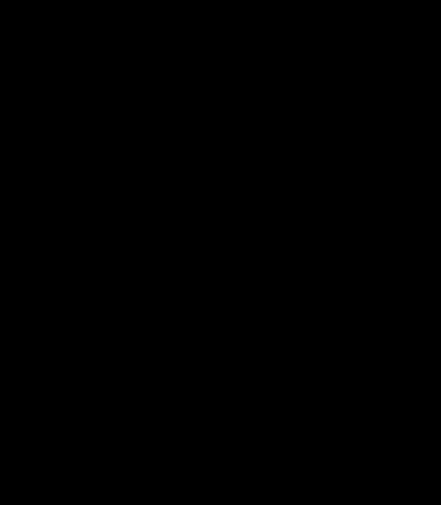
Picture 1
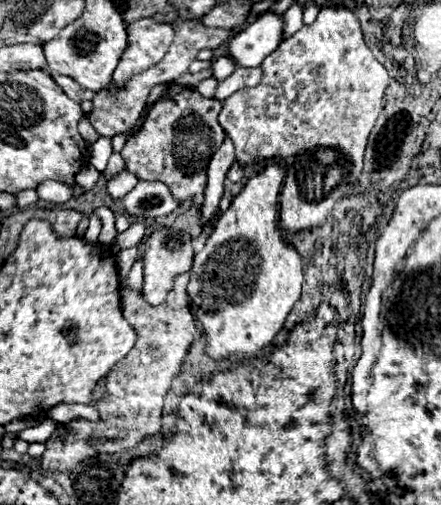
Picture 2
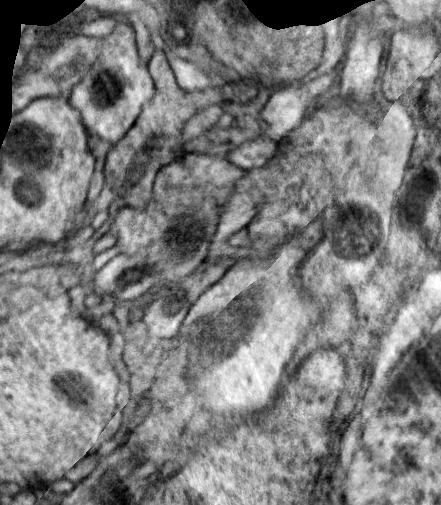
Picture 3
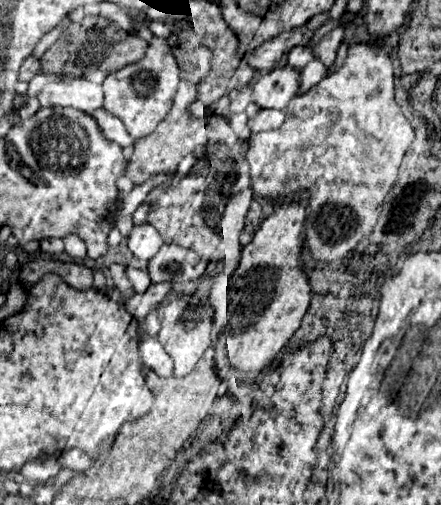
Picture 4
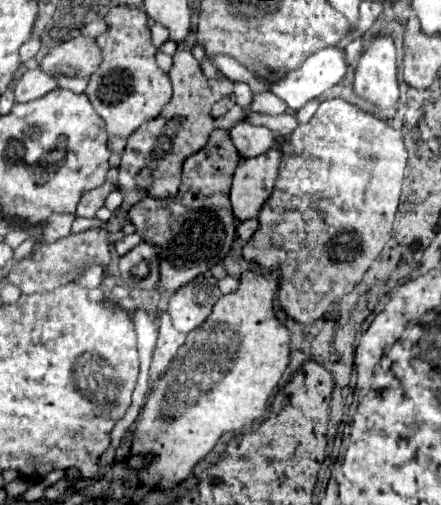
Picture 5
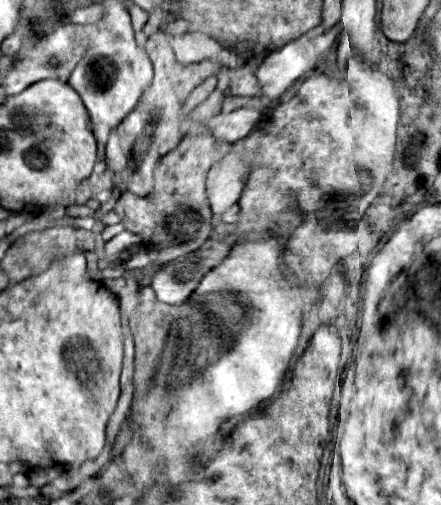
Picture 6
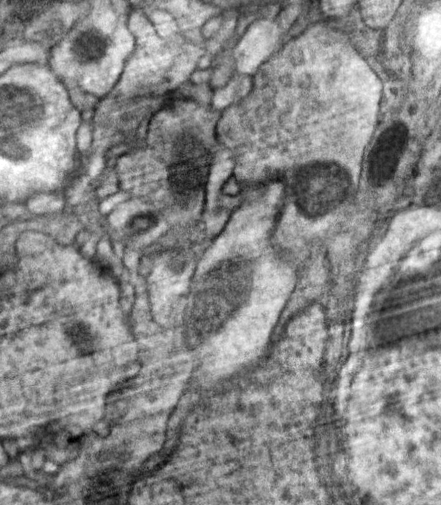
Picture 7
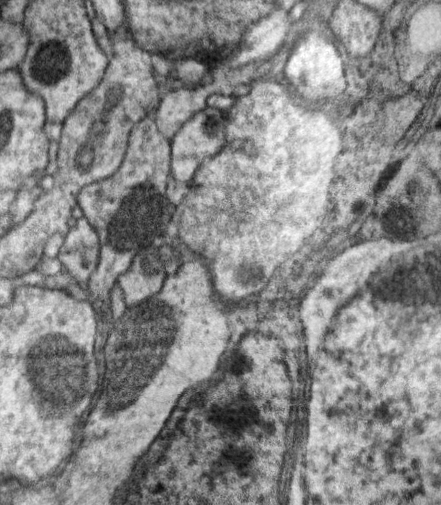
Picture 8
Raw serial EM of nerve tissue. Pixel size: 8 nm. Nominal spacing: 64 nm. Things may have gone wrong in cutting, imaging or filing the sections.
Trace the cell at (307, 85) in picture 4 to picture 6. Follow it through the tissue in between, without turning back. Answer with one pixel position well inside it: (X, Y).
(326, 42)

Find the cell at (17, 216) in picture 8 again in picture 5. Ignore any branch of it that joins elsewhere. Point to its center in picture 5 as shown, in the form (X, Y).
(87, 209)

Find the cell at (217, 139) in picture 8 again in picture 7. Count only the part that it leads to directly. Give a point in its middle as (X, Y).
(222, 168)

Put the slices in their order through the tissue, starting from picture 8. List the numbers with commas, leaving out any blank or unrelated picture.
8, 5, 6, 3, 7, 2, 4

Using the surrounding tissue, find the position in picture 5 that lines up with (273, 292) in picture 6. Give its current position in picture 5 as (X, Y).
(268, 322)

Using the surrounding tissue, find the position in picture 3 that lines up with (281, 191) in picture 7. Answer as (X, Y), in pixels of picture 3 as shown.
(319, 226)

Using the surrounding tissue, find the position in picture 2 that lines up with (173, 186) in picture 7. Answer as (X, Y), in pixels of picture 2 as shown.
(178, 171)

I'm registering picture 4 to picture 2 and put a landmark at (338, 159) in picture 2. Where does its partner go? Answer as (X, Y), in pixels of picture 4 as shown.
(355, 215)

